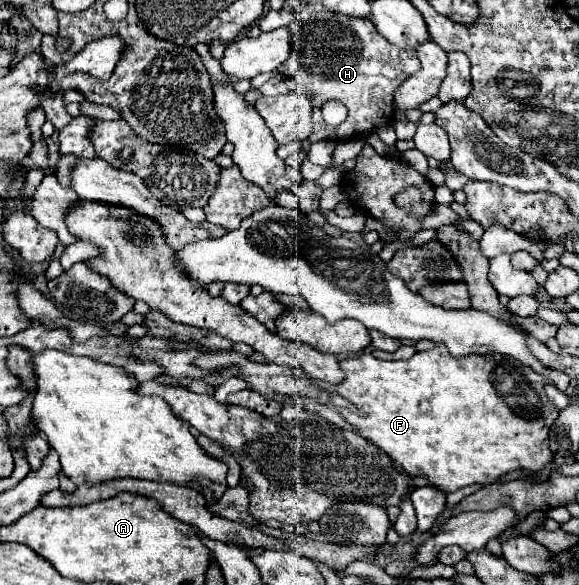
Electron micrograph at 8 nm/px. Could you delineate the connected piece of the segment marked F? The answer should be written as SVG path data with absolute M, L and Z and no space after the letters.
M445 345L415 353L407 361L383 361L371 353L361 353L341 361L341 369L347 377L341 385L333 387L333 391L363 411L363 419L351 419L363 437L371 439L413 477L421 475L443 493L453 493L467 485L495 483L511 471L541 471L553 459L549 449L549 423L557 419L557 409L545 395L549 379L541 377L541 385L529 381L537 391L537 405L509 407L493 385L497 367L499 363L493 355L467 355L455 359Z

